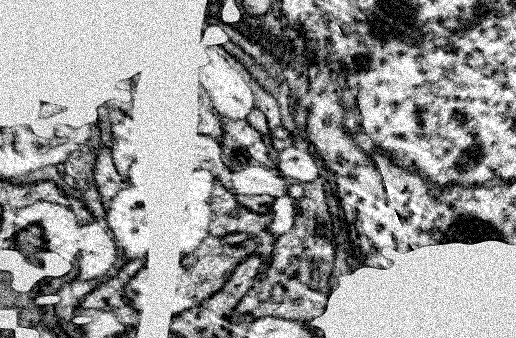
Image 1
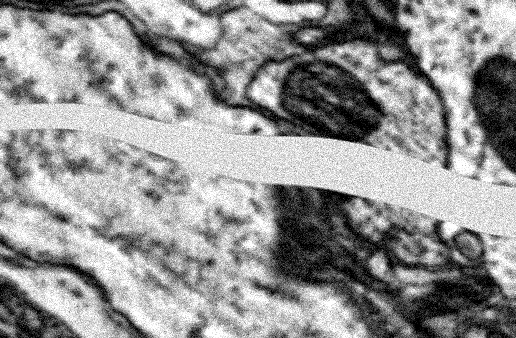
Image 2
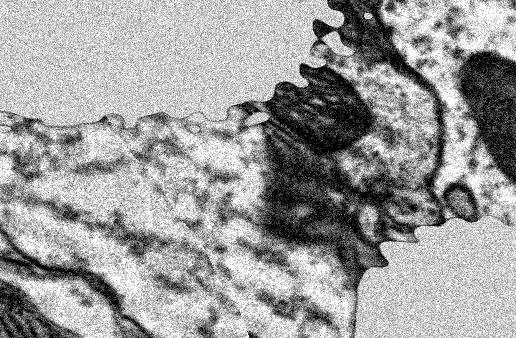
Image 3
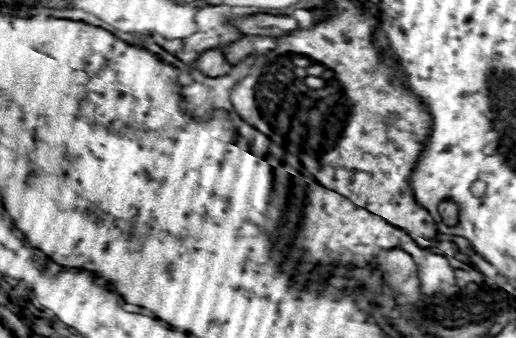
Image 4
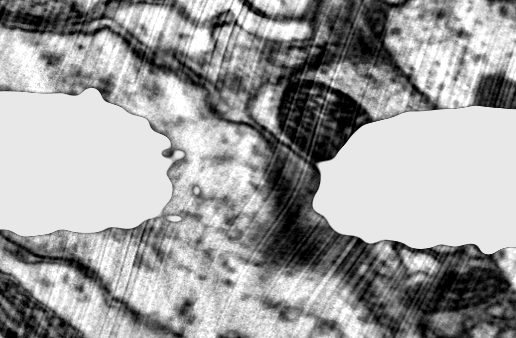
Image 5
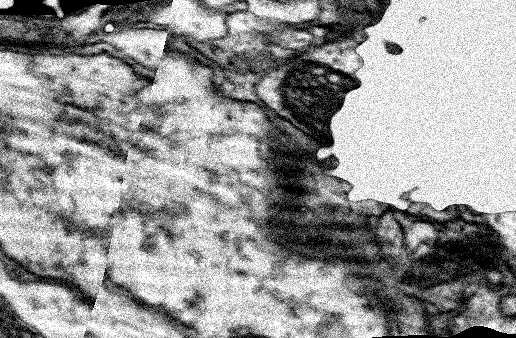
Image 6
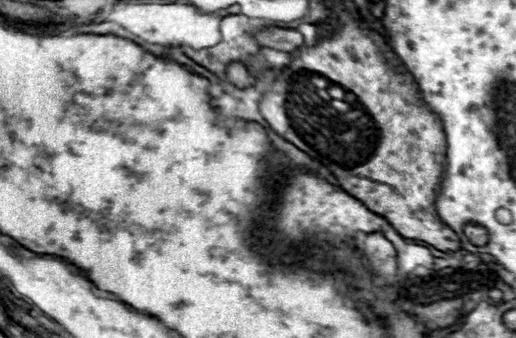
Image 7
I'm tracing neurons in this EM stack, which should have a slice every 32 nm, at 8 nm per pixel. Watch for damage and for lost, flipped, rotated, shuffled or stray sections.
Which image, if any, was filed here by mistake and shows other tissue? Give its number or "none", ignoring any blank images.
1

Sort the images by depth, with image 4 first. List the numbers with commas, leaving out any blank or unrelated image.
4, 7, 6, 5, 2, 3

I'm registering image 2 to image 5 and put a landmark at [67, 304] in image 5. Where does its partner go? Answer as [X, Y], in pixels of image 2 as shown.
[62, 307]

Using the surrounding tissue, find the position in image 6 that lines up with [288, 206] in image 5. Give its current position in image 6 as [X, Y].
[297, 180]

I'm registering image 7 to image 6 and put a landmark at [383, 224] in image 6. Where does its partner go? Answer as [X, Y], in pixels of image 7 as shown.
[373, 240]

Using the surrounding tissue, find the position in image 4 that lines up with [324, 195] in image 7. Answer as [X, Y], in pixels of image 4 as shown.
[346, 215]

